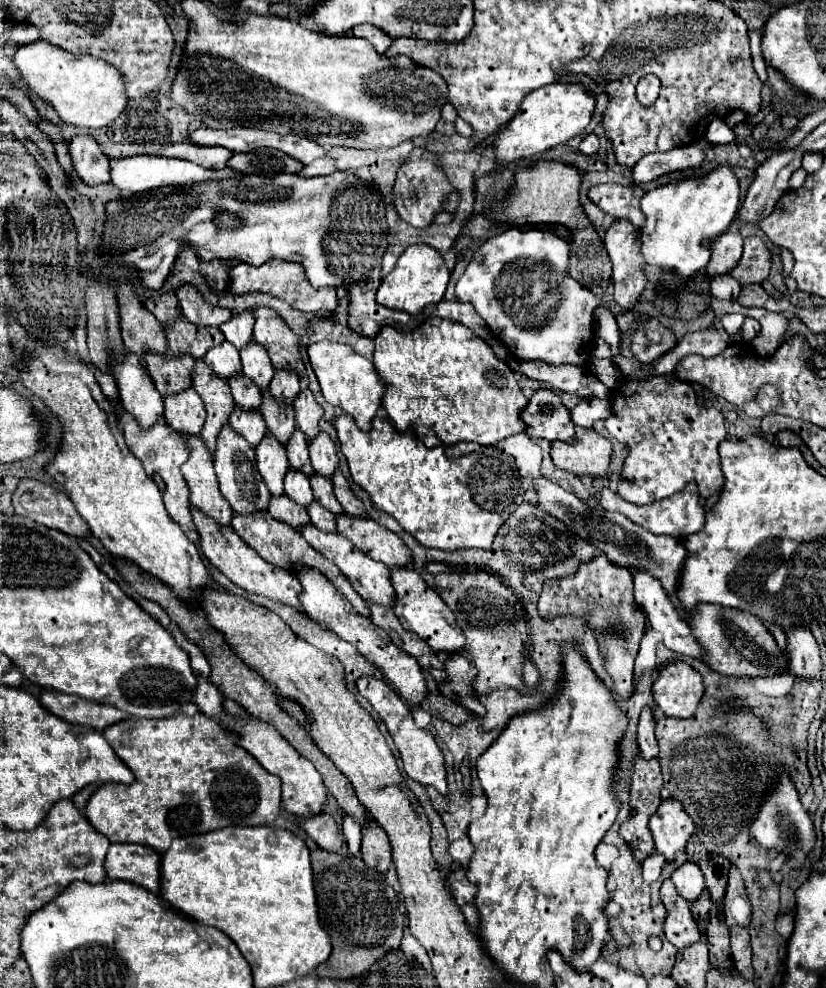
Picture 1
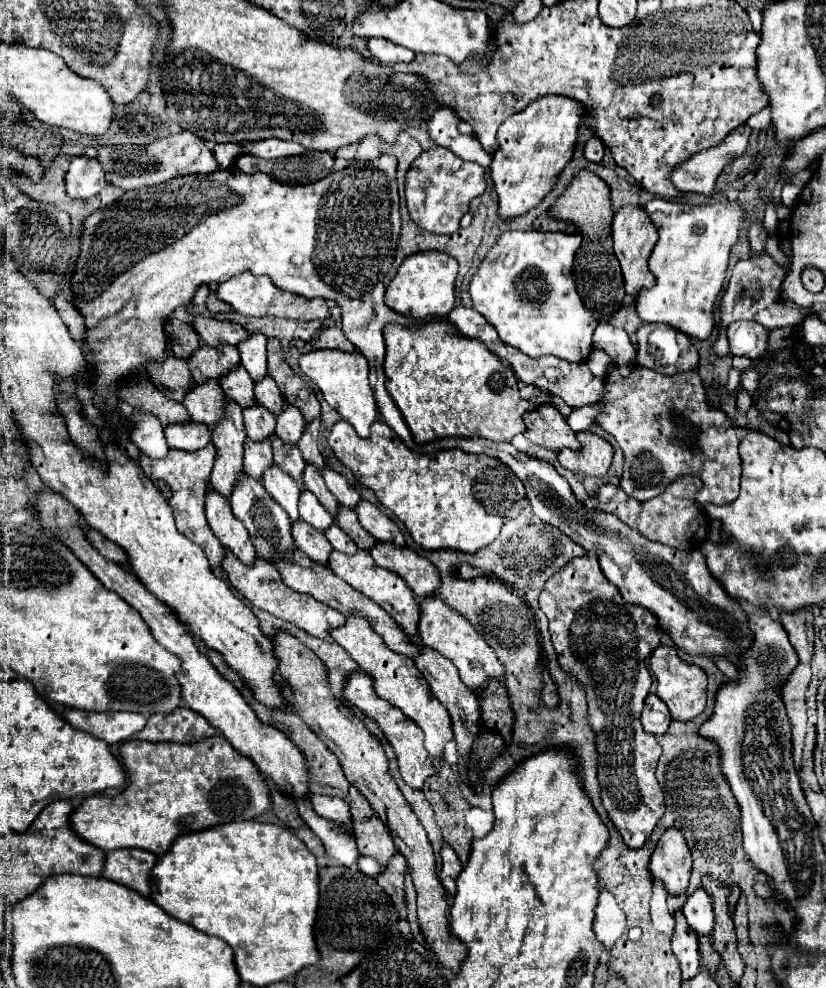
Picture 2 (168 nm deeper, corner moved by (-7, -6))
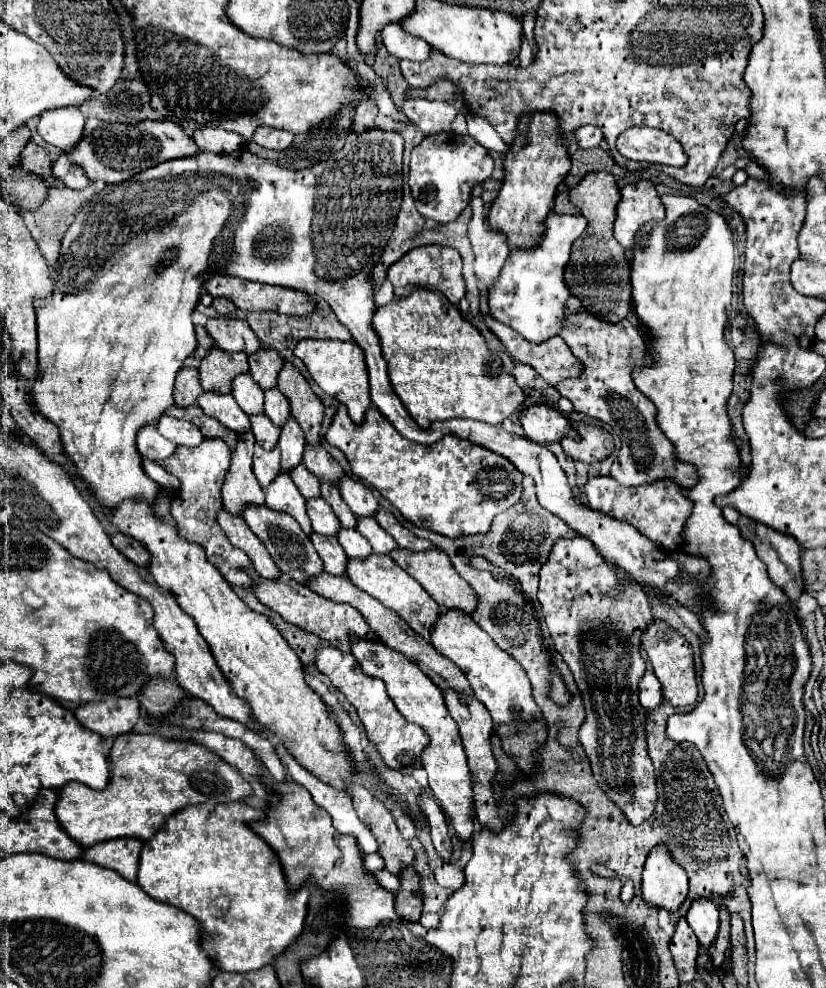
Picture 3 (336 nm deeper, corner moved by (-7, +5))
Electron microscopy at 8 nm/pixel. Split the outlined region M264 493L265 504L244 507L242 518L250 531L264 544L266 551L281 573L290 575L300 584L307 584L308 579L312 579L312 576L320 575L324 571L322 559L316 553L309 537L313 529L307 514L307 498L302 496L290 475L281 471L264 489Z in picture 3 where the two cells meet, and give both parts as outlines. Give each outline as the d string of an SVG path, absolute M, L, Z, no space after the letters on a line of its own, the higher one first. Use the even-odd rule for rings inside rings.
M280 471L270 485L264 489L264 493L265 504L268 508L272 508L272 511L283 511L292 516L305 535L311 535L313 529L307 514L307 498L302 496L290 475Z
M263 504L262 506L244 507L242 518L250 531L264 544L266 551L281 573L290 575L300 584L307 584L308 579L312 579L312 576L320 575L324 571L322 559L316 553L309 535L305 535L292 516L283 511L272 511L272 508Z

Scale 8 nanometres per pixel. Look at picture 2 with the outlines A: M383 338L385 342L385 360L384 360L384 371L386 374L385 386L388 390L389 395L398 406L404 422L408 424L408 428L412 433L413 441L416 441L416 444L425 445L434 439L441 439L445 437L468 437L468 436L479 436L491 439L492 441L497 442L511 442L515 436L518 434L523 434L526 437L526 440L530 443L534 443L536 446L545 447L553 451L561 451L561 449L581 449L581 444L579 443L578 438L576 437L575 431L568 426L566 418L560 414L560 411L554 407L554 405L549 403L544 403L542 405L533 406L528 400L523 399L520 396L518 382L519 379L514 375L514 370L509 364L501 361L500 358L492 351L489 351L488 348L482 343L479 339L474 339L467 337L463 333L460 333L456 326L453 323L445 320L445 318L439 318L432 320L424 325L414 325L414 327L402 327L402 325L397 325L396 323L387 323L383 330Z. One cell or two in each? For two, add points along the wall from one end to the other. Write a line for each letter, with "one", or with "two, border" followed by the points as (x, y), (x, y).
A: two, border (534, 407), (522, 417), (524, 423), (523, 433)

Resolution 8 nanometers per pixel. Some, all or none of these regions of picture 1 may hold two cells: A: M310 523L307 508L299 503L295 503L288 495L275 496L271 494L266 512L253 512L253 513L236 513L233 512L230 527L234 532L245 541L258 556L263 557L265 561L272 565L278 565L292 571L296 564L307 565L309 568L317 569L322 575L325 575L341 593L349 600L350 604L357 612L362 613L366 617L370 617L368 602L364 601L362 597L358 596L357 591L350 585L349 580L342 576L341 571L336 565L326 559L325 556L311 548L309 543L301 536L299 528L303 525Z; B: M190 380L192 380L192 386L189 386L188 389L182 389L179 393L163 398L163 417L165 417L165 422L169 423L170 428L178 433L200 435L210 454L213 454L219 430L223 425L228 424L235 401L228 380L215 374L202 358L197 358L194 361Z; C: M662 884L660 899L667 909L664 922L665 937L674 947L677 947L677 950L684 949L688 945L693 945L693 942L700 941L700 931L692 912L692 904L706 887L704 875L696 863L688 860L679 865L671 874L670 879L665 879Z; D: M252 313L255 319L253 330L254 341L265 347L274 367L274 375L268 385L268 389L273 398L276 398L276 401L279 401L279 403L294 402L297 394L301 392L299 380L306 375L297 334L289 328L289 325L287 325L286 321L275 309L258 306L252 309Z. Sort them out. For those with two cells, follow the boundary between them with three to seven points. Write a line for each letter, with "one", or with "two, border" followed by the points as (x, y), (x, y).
A: two, border (268, 509), (268, 513), (271, 516), (283, 520), (297, 530)
B: two, border (191, 386), (204, 402), (206, 410), (206, 417), (199, 431), (200, 434)
C: two, border (670, 877), (676, 890), (691, 904)
D: two, border (274, 368), (289, 367), (300, 377)

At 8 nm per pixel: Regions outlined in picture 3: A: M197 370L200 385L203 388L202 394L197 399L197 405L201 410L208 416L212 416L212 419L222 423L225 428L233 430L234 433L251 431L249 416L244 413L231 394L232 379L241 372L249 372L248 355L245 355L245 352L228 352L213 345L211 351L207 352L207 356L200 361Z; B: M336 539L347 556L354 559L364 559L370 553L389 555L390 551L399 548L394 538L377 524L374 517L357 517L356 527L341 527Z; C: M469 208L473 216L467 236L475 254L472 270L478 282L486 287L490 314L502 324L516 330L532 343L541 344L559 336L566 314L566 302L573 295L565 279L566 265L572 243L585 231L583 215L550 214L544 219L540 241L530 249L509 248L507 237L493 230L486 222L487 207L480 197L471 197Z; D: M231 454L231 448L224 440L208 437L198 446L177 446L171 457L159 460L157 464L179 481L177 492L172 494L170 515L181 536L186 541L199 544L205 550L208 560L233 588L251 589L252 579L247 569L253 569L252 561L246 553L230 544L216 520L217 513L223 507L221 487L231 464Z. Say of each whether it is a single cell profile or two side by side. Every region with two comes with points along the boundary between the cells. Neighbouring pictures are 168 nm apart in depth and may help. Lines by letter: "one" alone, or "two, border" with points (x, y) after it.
A: two, border (203, 391), (216, 391), (219, 394), (230, 393)
B: two, border (355, 528), (369, 543), (373, 552)
C: two, border (510, 248), (499, 269), (498, 277), (489, 287), (489, 290)
D: one

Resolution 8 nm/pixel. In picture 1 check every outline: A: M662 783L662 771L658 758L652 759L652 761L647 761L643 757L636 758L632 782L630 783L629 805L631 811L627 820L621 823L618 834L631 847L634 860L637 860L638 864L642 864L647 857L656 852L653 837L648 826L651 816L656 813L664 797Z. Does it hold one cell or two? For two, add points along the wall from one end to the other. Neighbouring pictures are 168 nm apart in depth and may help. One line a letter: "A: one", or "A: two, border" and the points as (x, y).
A: one

